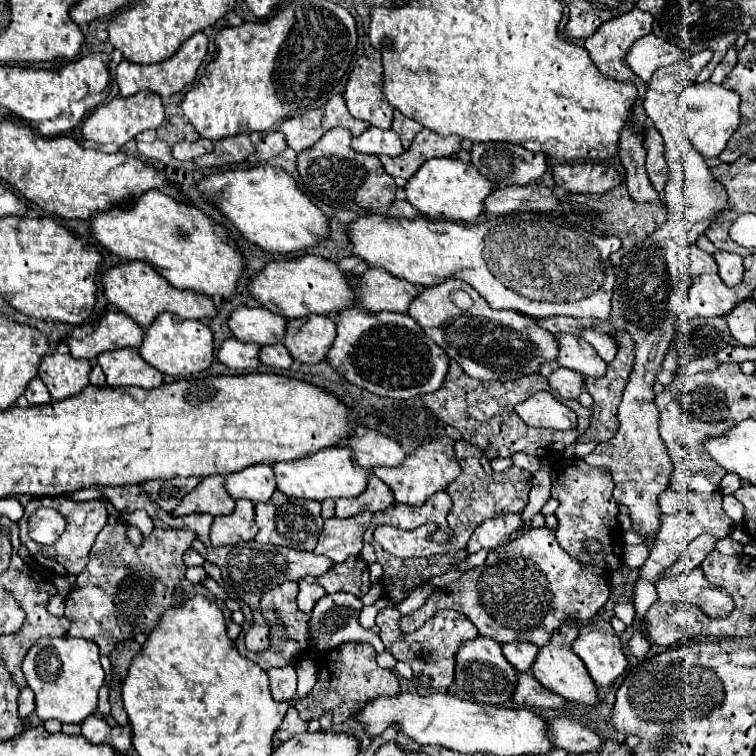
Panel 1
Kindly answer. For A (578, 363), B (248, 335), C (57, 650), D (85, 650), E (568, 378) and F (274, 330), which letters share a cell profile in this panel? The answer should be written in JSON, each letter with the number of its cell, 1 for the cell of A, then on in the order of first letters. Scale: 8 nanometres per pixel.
{"A":1,"B":2,"C":3,"D":3,"E":4,"F":2}

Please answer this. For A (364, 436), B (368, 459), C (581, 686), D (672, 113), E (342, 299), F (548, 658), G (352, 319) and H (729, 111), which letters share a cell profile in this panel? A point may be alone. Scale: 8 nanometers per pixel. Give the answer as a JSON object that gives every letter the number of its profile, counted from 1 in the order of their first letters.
{"A":1,"B":1,"C":2,"D":3,"E":4,"F":2,"G":5,"H":3}

